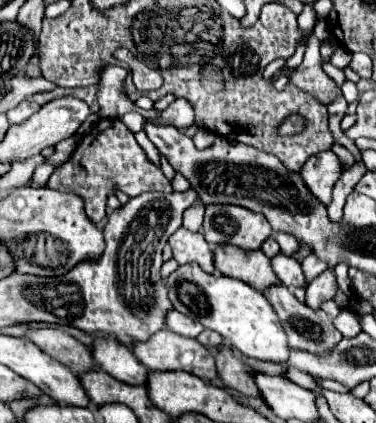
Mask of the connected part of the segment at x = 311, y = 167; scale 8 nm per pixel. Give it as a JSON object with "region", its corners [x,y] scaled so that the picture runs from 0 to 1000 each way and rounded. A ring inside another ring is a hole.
{"region":[[[880,350],[822,374],[811,383],[811,392],[801,397],[801,416],[806,416],[811,435],[822,440],[822,449],[843,468],[854,468],[854,478],[864,478],[864,482],[880,478],[880,449],[886,449],[891,430],[902,426],[907,407],[912,407],[907,378],[896,374],[896,364]]]}

